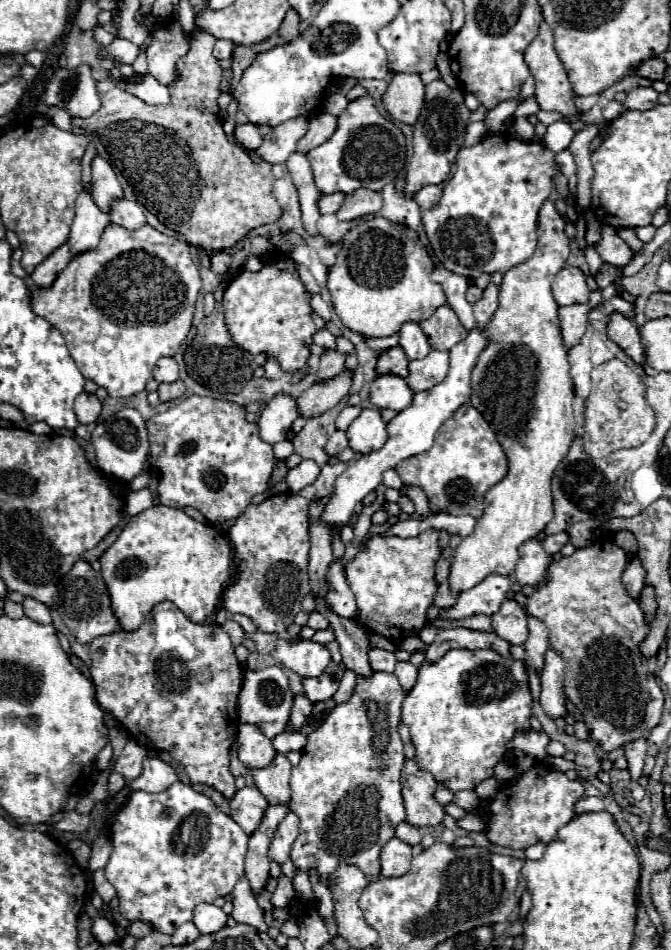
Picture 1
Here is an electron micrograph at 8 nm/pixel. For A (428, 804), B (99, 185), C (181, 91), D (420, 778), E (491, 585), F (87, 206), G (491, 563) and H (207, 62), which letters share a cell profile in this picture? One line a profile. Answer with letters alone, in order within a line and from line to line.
A D
B
C H
E
F
G

